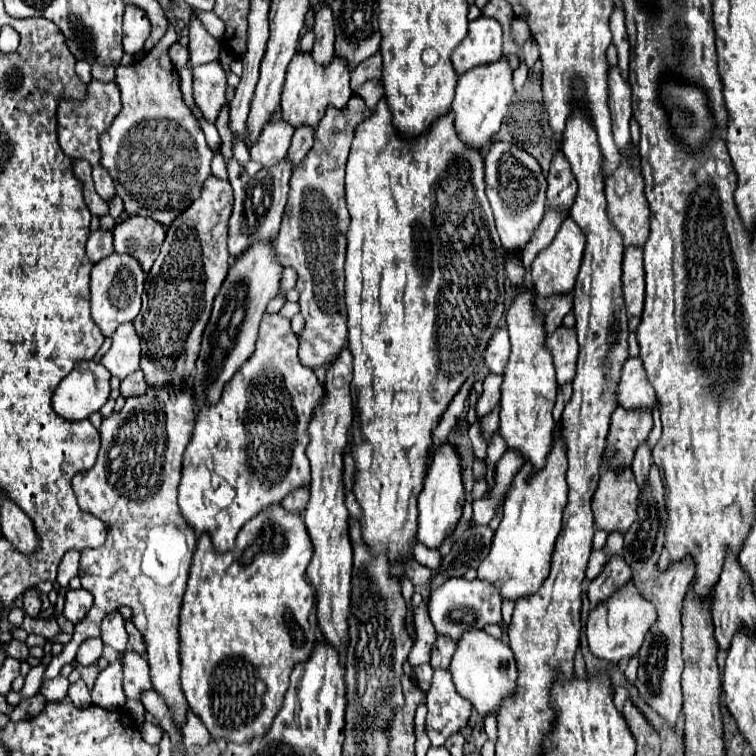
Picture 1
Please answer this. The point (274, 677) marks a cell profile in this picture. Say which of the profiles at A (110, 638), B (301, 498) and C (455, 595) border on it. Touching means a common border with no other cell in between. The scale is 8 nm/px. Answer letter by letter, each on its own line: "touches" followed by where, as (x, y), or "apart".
A: apart
B: touches (289, 510)
C: apart

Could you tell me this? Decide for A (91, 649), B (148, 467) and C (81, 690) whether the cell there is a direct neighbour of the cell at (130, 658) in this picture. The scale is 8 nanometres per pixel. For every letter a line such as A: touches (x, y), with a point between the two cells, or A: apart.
A: apart
B: touches (149, 670)
C: apart

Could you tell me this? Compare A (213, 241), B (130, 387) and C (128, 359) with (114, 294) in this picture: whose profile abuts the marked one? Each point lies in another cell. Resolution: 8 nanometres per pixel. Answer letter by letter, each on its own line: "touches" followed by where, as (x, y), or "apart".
A: touches (141, 298)
B: apart
C: touches (119, 326)

